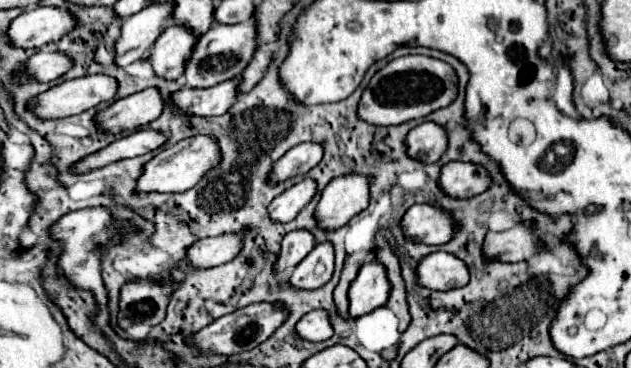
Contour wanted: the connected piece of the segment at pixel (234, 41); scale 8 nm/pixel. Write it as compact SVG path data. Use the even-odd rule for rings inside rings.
M247 20L245 24L213 24L205 34L201 34L193 46L193 52L185 64L185 86L187 88L211 88L225 80L231 80L239 76L249 60L253 58L257 48L257 30L253 26L253 20Z

